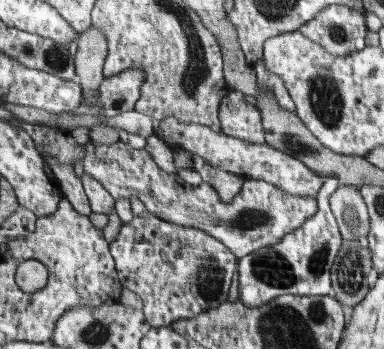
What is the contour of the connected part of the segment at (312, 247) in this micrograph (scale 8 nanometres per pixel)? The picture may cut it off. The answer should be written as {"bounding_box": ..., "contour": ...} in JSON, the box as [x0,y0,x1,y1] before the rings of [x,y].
{"bounding_box":[238,176,344,307],"contour":[[[326,176],[325,183],[320,192],[318,192],[319,210],[316,215],[310,217],[301,228],[285,235],[282,241],[258,249],[257,252],[251,253],[246,257],[239,259],[238,262],[238,293],[239,299],[248,307],[260,307],[264,304],[280,297],[281,295],[331,295],[333,294],[333,265],[336,263],[338,254],[344,244],[343,235],[340,235],[336,217],[330,209],[330,198],[334,191],[341,185],[338,176]]]}

